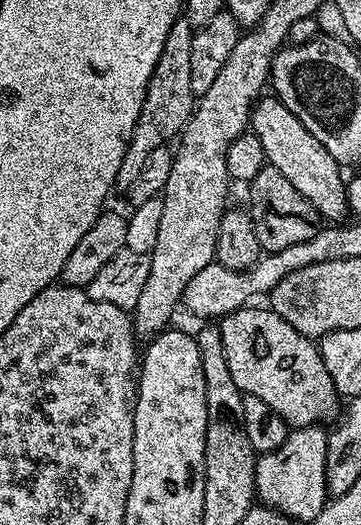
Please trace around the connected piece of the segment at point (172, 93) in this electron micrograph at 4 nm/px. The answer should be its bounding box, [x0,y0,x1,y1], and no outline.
[115,20,195,191]

